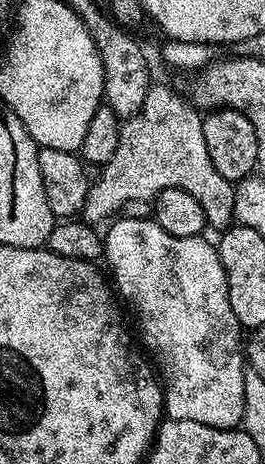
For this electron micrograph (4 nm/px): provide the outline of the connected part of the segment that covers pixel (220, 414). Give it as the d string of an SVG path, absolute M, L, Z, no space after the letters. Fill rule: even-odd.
M121 216L117 220L109 231L104 231L103 258L109 261L108 273L116 293L122 299L125 297L130 308L137 313L141 338L146 346L144 349L151 358L153 353L152 361L163 383L164 413L175 420L195 420L195 424L207 424L220 430L240 427L245 414L244 378L247 369L243 328L239 320L235 320L235 312L231 312L227 276L216 245L208 242L205 236L171 236L171 232L159 228L152 218L129 219Z

